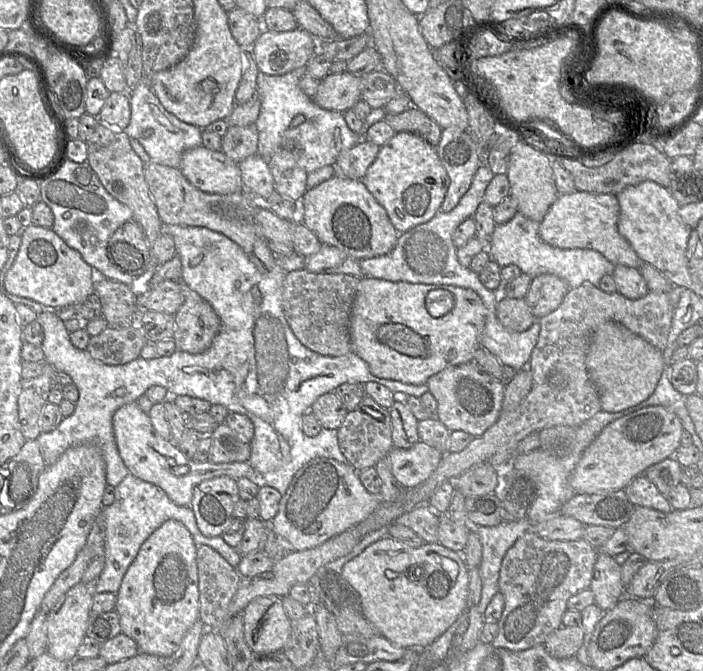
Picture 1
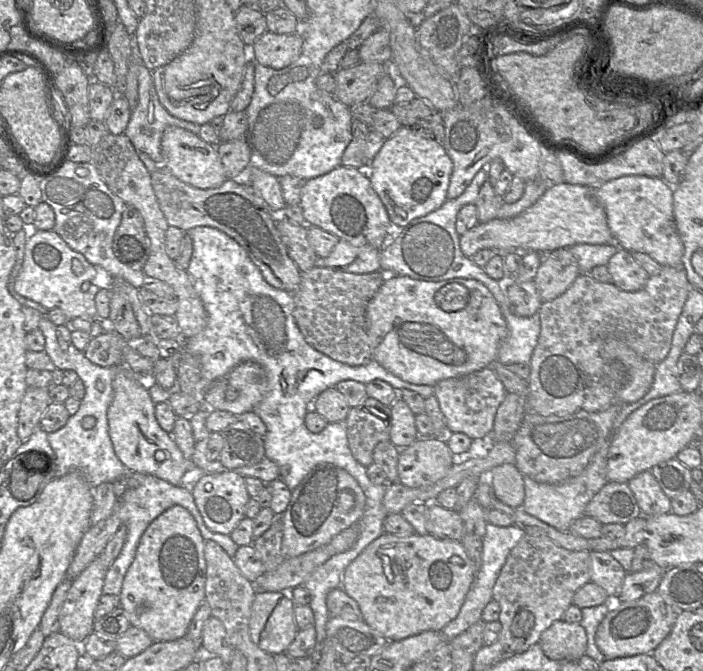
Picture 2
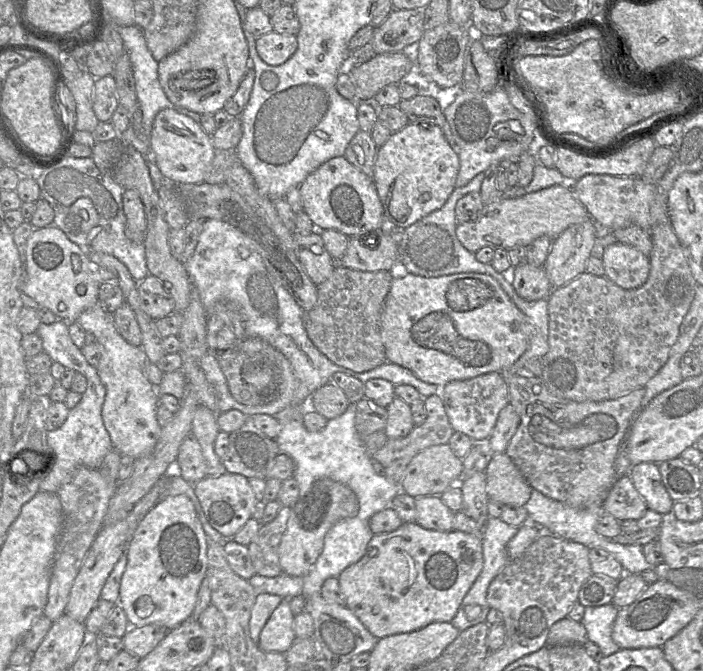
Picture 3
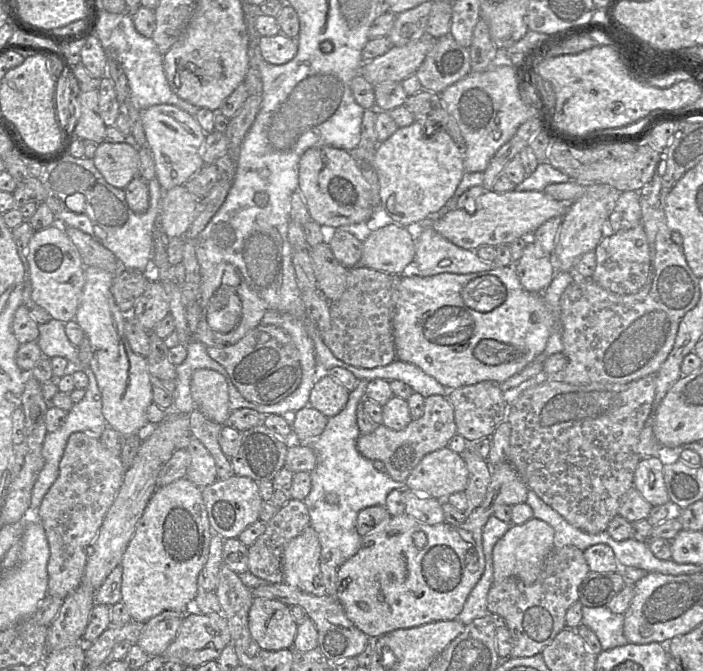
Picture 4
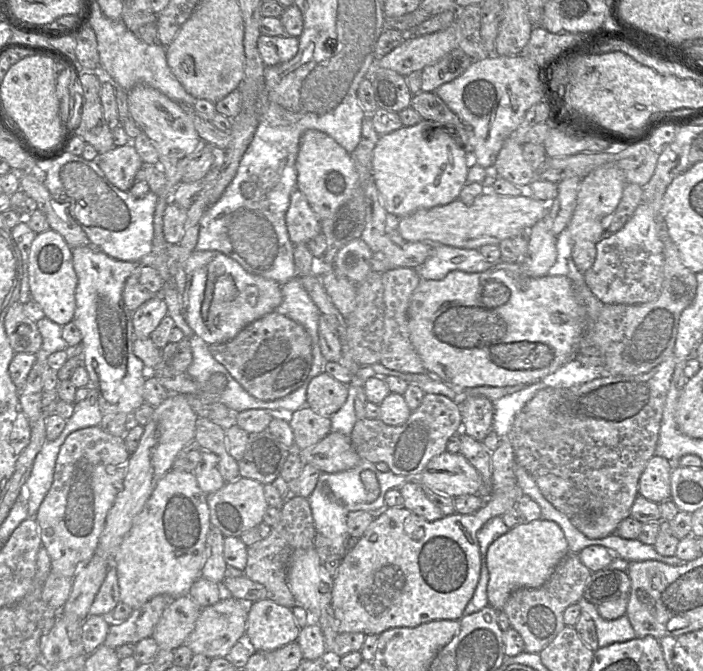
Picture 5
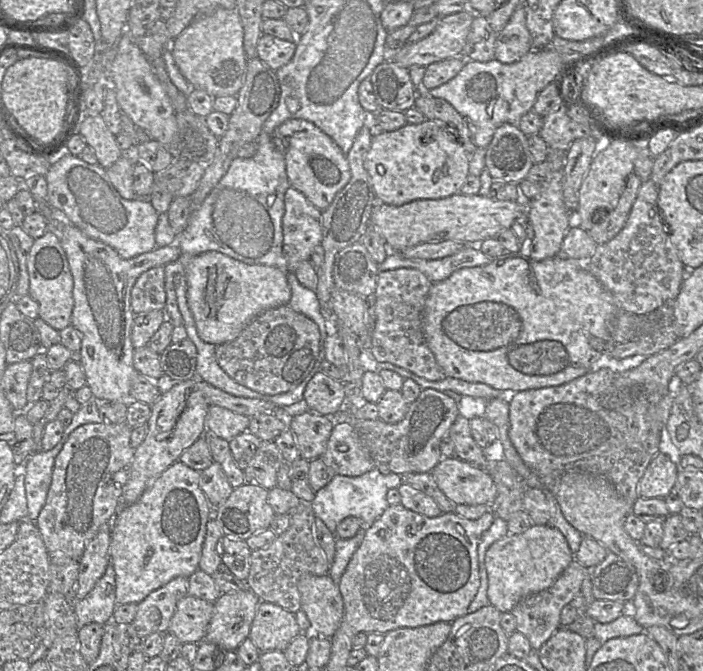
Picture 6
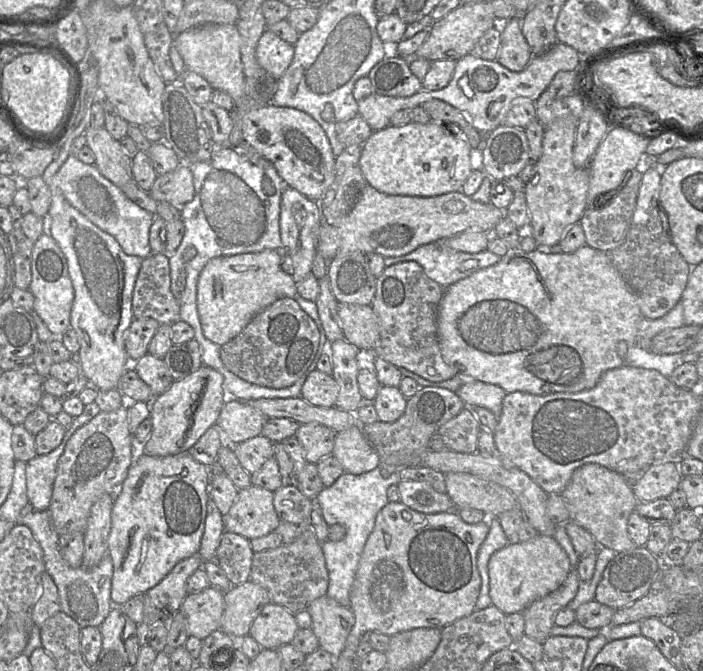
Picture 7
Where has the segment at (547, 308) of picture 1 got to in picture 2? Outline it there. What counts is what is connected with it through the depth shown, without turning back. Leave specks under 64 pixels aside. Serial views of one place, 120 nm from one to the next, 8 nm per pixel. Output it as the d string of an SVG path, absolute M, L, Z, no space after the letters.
M569 248L540 254L542 262L533 281L544 303L563 294L581 274L581 271Z

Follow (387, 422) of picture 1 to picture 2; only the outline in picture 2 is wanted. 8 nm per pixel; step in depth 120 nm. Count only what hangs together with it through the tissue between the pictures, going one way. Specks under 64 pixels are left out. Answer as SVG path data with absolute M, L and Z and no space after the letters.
M368 396L359 405L350 407L345 423L353 457L368 467L374 462L376 445L390 440L391 407Z

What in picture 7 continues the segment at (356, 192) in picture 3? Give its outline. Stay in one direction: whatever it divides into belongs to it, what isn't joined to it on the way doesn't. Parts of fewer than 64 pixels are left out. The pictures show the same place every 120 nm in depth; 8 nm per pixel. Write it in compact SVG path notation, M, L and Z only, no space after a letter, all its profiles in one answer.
M268 105L250 110L242 119L245 144L269 160L287 187L312 201L320 201L335 176L335 157L321 126L307 113L290 107Z

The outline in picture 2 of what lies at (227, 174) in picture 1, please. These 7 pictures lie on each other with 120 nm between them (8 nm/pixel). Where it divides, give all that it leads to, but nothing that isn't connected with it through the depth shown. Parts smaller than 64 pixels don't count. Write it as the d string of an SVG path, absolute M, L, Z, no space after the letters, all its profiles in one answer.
M167 127L161 140L163 164L180 181L191 186L210 189L221 186L227 178L215 145L205 142L199 135L186 129Z

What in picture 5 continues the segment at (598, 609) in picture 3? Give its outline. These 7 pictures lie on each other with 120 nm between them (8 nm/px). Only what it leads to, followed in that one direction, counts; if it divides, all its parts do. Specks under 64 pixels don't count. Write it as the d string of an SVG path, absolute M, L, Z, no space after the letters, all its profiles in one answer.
M584 598L580 599L579 607L581 612L590 615L595 624L599 648L637 637L626 614L615 620L605 620L598 613L597 606Z

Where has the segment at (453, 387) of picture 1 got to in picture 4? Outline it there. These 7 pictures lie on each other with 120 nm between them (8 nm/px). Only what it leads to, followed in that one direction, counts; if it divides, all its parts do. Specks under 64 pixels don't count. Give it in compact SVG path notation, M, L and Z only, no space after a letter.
M482 381L449 390L447 398L454 409L457 433L462 435L468 443L491 437L498 425L503 420L507 420L509 405L504 400L503 393L498 383L493 381Z

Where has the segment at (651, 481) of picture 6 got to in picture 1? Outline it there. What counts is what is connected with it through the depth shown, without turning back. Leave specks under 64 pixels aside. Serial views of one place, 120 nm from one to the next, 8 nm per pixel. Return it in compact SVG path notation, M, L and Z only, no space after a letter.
M644 474L635 477L624 491L634 506L655 509L664 513L672 510L666 497Z

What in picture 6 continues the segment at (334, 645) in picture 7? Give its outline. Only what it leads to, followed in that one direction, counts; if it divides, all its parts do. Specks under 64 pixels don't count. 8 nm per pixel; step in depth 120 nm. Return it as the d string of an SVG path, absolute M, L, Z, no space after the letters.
M303 574L298 580L301 610L310 622L312 635L331 638L339 628L344 603L337 585L329 574Z

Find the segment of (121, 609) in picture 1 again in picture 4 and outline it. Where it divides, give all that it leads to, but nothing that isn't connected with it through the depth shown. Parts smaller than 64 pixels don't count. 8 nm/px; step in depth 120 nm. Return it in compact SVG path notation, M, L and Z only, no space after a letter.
M186 477L157 488L136 526L120 563L123 570L121 602L127 608L132 621L146 623L164 611L188 612L191 609L198 593L198 575L208 558L213 534L201 488Z

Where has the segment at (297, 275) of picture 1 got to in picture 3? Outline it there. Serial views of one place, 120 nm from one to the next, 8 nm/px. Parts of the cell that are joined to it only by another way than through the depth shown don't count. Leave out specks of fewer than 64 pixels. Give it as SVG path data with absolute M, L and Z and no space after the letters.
M337 264L330 277L317 285L315 306L304 311L304 327L313 344L335 364L355 372L385 363L381 317L392 280L387 270L361 271Z

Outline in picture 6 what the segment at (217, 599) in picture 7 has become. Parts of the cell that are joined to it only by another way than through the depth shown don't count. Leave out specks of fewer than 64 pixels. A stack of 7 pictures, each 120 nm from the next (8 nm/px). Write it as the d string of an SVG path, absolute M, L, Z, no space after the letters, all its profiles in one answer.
M187 595L182 598L176 606L175 613L171 618L168 632L175 635L179 641L184 643L199 644L204 641L207 628L214 613L214 605L203 599Z

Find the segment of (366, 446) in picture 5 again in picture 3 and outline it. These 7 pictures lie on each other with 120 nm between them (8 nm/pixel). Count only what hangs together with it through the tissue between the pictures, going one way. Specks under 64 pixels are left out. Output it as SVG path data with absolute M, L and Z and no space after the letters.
M433 394L424 398L426 419L420 425L415 425L411 432L403 438L388 438L385 445L371 455L371 459L379 461L384 468L384 476L391 482L400 485L405 470L413 459L422 450L440 444L447 444L455 432L446 414L440 394Z

